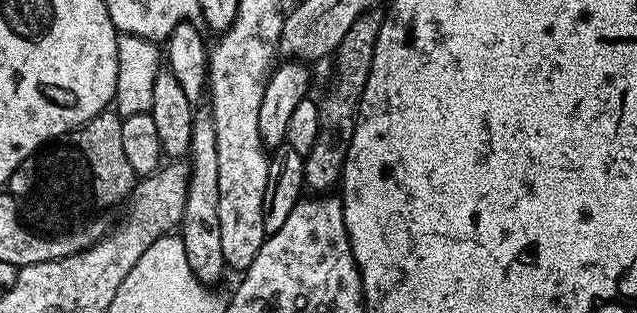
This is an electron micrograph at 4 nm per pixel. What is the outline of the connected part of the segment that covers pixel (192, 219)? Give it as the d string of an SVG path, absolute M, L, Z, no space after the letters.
M208 110L197 111L194 118L186 210L180 219L178 235L186 246L186 262L190 262L190 270L194 270L202 283L216 286L226 273L226 265L222 254L222 222L218 222L218 138L216 121Z

